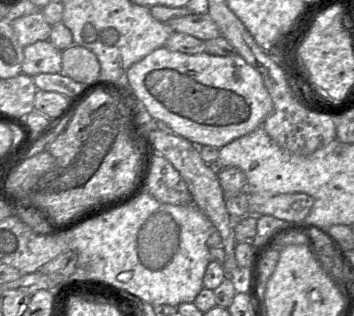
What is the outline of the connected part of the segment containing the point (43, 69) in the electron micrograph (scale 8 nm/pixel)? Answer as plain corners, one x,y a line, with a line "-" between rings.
49,40
23,48
22,73
34,77
40,73
60,73
61,70
62,51

